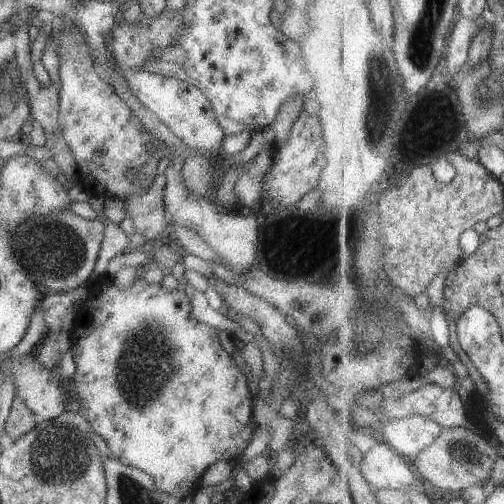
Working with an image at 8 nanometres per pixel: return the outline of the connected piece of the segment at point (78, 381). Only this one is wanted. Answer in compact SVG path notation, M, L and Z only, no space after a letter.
M138 275L134 284L127 288L116 286L114 278L103 277L98 283L91 284L86 298L79 306L71 332L71 348L76 370L72 376L71 387L76 403L80 403L87 413L93 431L100 435L110 450L110 455L125 465L136 467L154 478L154 484L172 496L186 498L193 496L202 486L203 474L218 461L233 461L242 455L254 434L260 430L252 415L253 399L245 373L234 358L220 344L220 332L198 320L194 320L189 296L179 289L168 289L161 283L150 283Z

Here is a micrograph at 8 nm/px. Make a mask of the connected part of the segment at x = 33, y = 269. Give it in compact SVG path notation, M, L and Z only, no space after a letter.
M49 211L16 226L12 234L12 250L16 260L44 292L78 291L90 284L90 276L104 242L105 226L99 218L86 220L74 211Z

